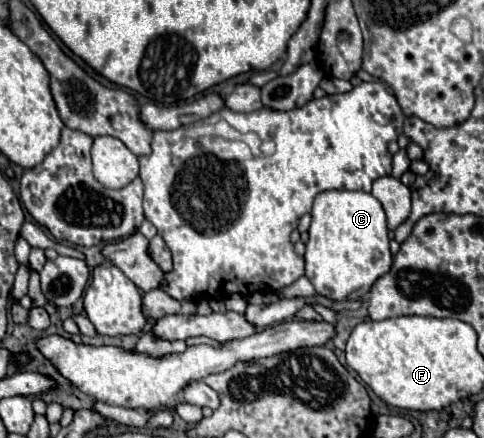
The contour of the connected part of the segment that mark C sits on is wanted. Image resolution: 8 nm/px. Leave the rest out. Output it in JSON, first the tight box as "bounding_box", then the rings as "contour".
{"bounding_box":[306,190,392,302],"contour":[[[330,190],[314,200],[310,240],[306,244],[306,276],[316,292],[334,302],[362,300],[374,282],[390,272],[392,254],[382,204],[368,192]]]}

